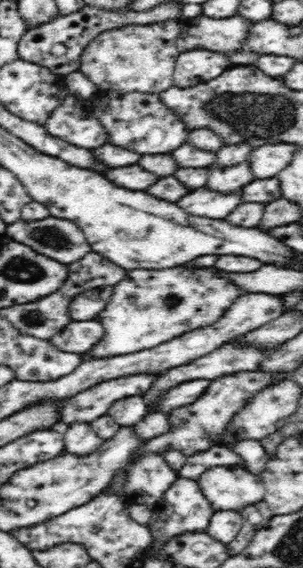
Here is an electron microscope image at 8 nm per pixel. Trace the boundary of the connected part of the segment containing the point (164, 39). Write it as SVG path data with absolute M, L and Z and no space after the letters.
M176 19L149 25L126 25L101 32L84 48L79 71L99 86L100 91L159 94L174 87L173 72L180 53L176 46L178 35Z

